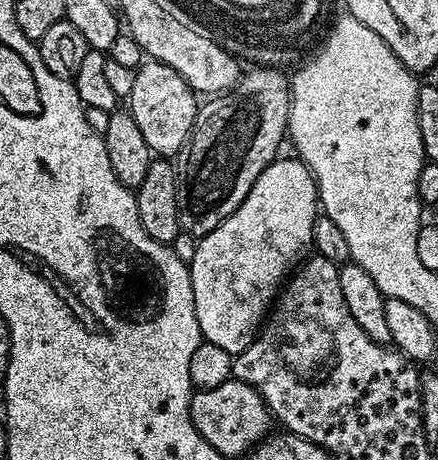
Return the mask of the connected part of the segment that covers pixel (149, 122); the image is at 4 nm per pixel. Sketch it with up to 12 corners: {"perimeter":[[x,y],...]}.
{"perimeter":[[174,68],[136,70],[130,109],[153,155],[181,153],[198,95]]}

